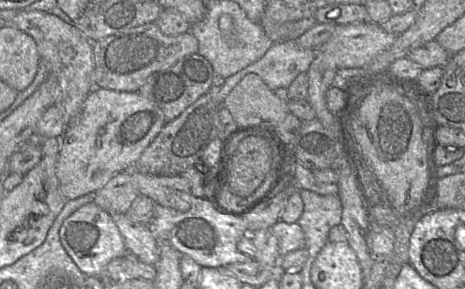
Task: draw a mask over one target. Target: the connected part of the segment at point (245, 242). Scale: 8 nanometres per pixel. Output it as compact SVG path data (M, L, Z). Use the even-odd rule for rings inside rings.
M269 228L245 234L237 242L237 248L261 264L279 264L281 259L278 241Z

